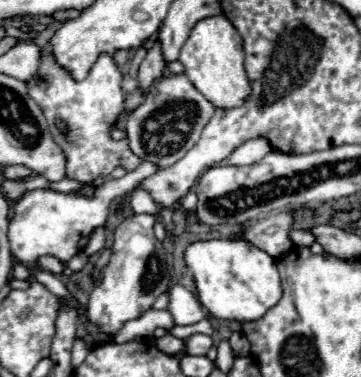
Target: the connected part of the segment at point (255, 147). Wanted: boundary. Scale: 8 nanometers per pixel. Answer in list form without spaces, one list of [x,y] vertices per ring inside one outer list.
[[[248,140],[248,144],[242,144],[232,152],[232,156],[226,160],[228,166],[244,166],[244,164],[256,164],[270,152],[268,140]]]

